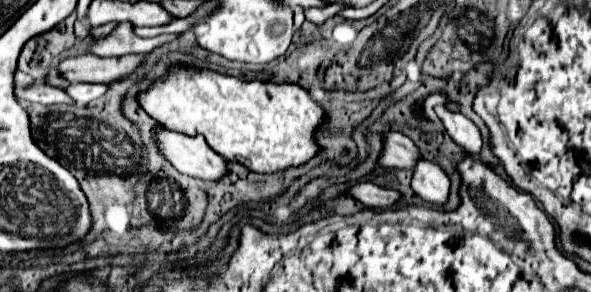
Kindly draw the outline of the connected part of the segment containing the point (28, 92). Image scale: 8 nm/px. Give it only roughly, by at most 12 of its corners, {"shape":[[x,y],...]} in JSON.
{"shape":[[45,86],[17,88],[17,96],[43,106],[79,106],[63,90]]}

